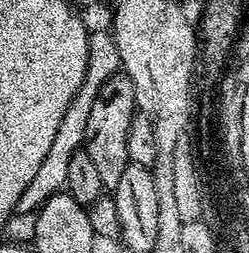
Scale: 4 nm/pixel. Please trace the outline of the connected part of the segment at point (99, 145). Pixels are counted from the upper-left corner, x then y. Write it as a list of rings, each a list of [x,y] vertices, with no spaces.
[[[119,72],[106,81],[104,88],[100,88],[96,96],[96,104],[92,104],[92,108],[85,115],[84,148],[107,191],[112,192],[116,189],[120,184],[120,176],[124,176],[124,168],[132,164],[128,156],[128,128],[132,128],[135,113],[136,92],[132,88],[132,80],[125,72]]]

